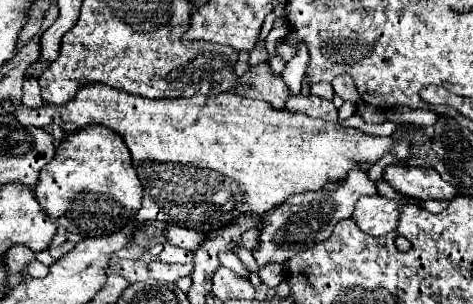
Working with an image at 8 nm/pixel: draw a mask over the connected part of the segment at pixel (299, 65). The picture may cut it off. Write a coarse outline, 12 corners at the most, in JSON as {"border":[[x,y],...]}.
{"border":[[297,44],[296,58],[286,64],[282,80],[292,96],[302,90],[308,48]]}

